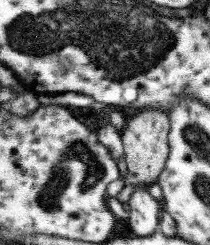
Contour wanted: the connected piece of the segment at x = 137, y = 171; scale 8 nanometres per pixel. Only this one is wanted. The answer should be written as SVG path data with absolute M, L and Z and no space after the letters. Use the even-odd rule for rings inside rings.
M143 108L135 117L128 121L123 133L126 145L126 161L128 164L128 183L143 183L151 185L158 183L166 171L170 153L172 152L170 135L172 132L172 117L168 109Z

